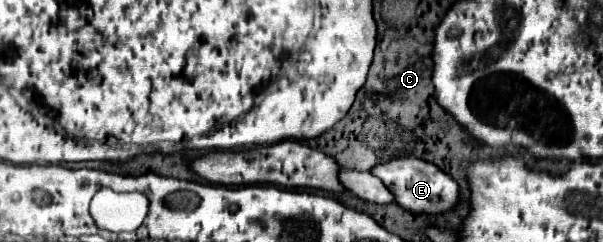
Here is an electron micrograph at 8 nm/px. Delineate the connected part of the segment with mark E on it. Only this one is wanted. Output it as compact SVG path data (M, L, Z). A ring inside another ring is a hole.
M394 158L388 162L376 164L370 170L370 174L380 178L384 182L384 186L388 186L388 190L392 192L396 202L400 206L404 206L404 210L414 212L414 214L446 212L446 210L454 208L454 204L458 202L458 184L448 174L444 174L440 168L436 168L434 164L420 160L420 158Z

